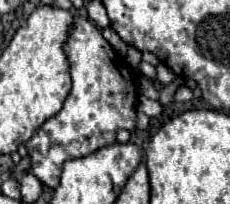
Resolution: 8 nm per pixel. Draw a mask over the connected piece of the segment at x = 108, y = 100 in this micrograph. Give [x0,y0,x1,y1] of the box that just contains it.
[26,16,136,188]

